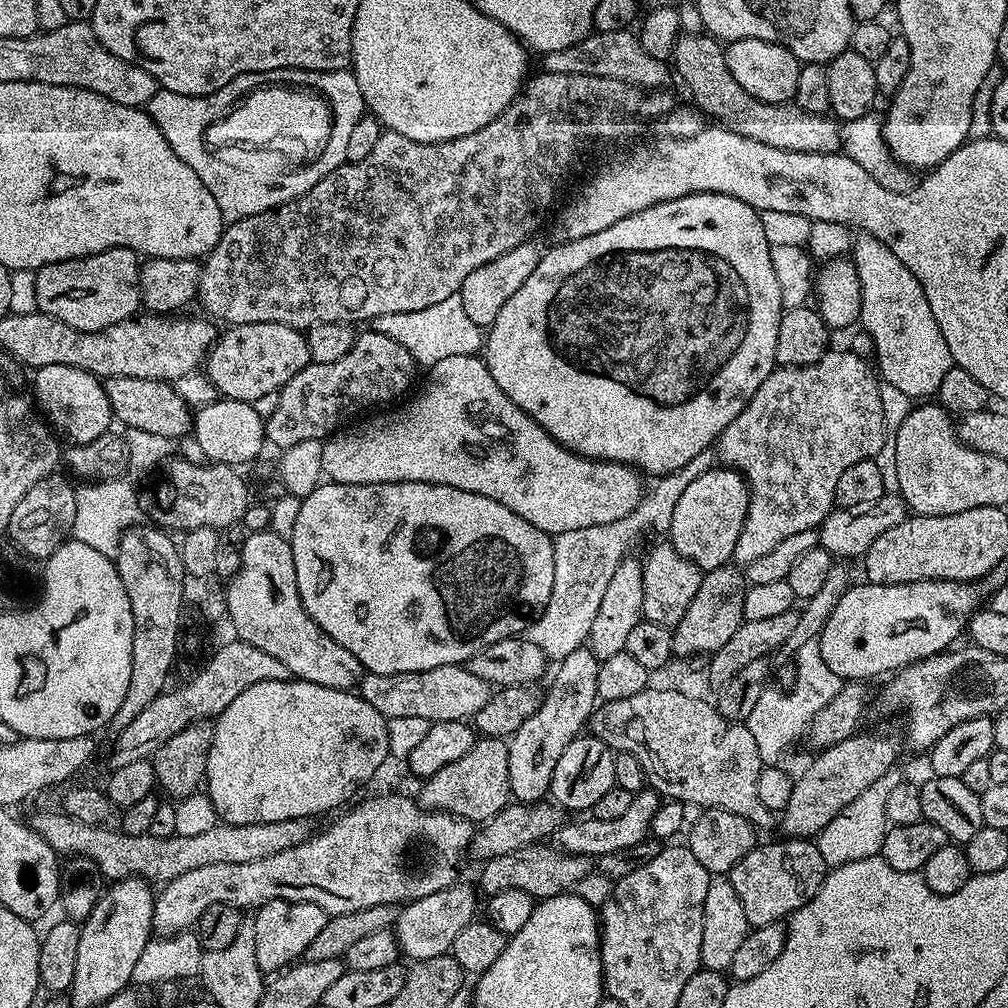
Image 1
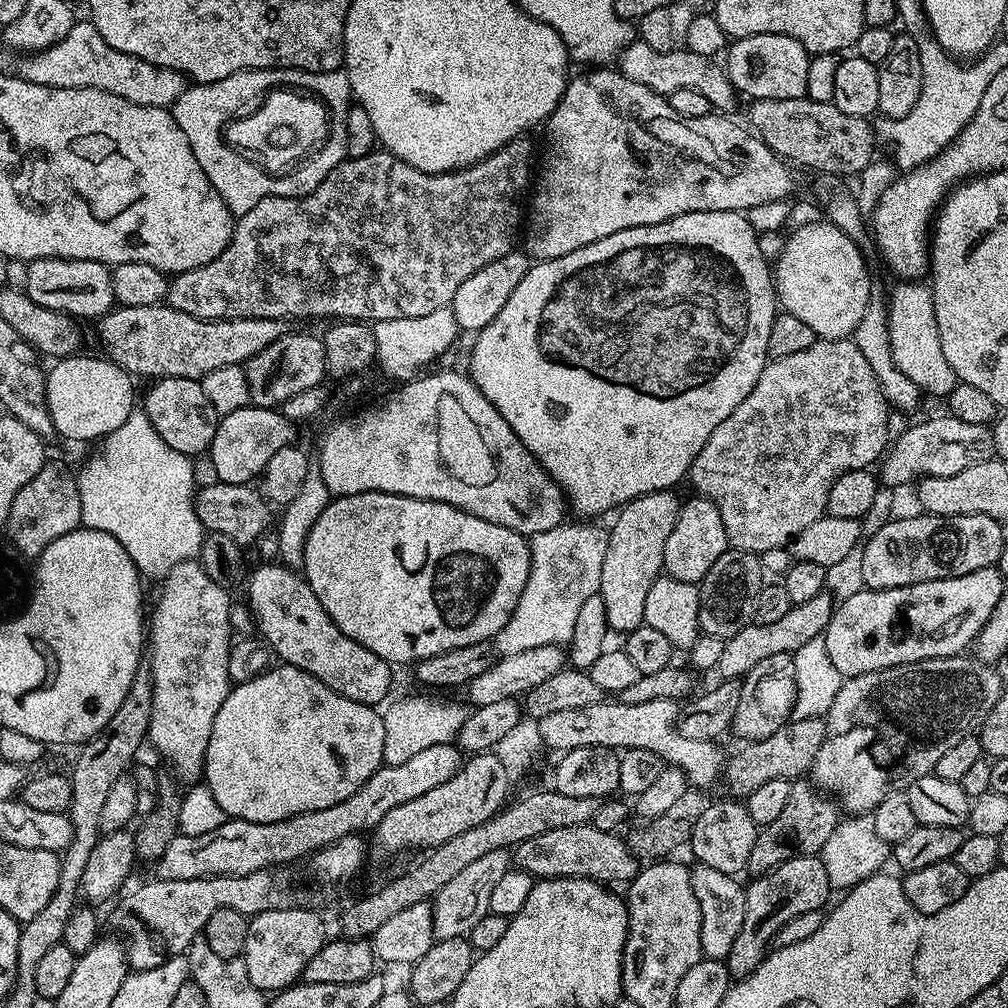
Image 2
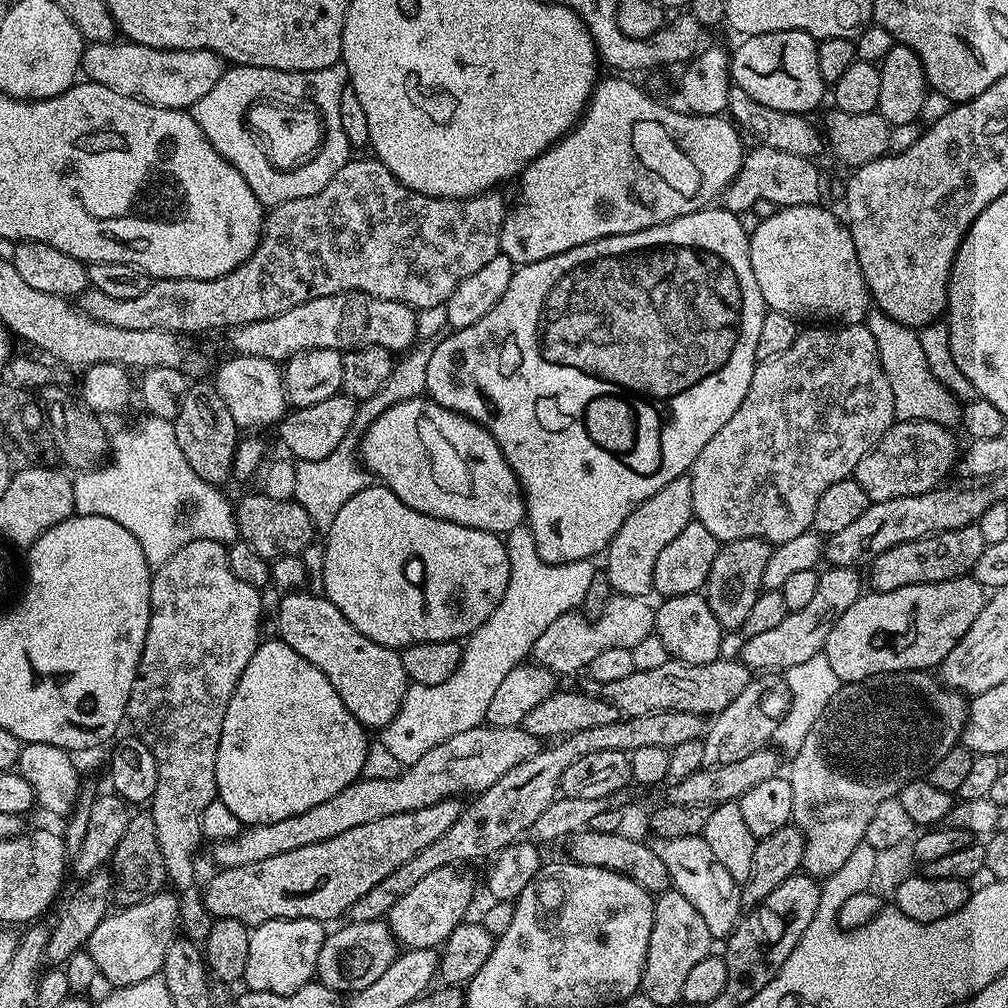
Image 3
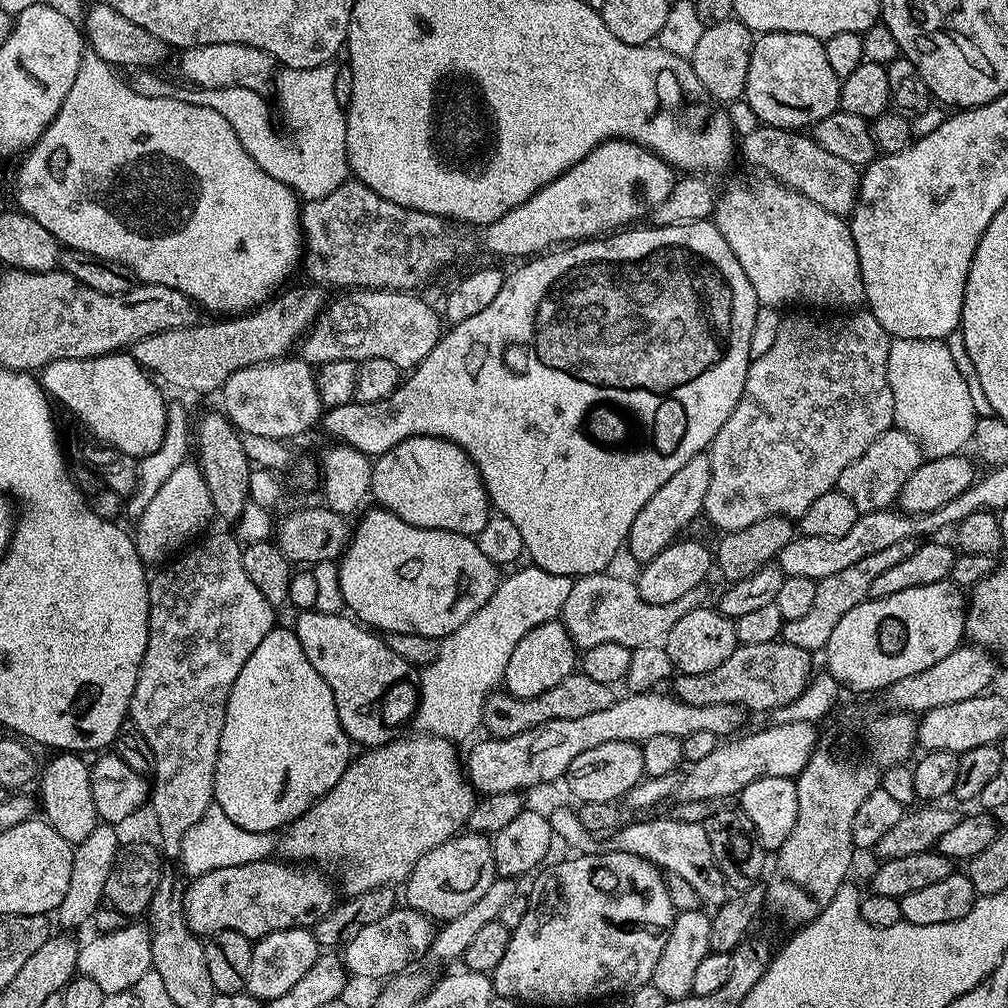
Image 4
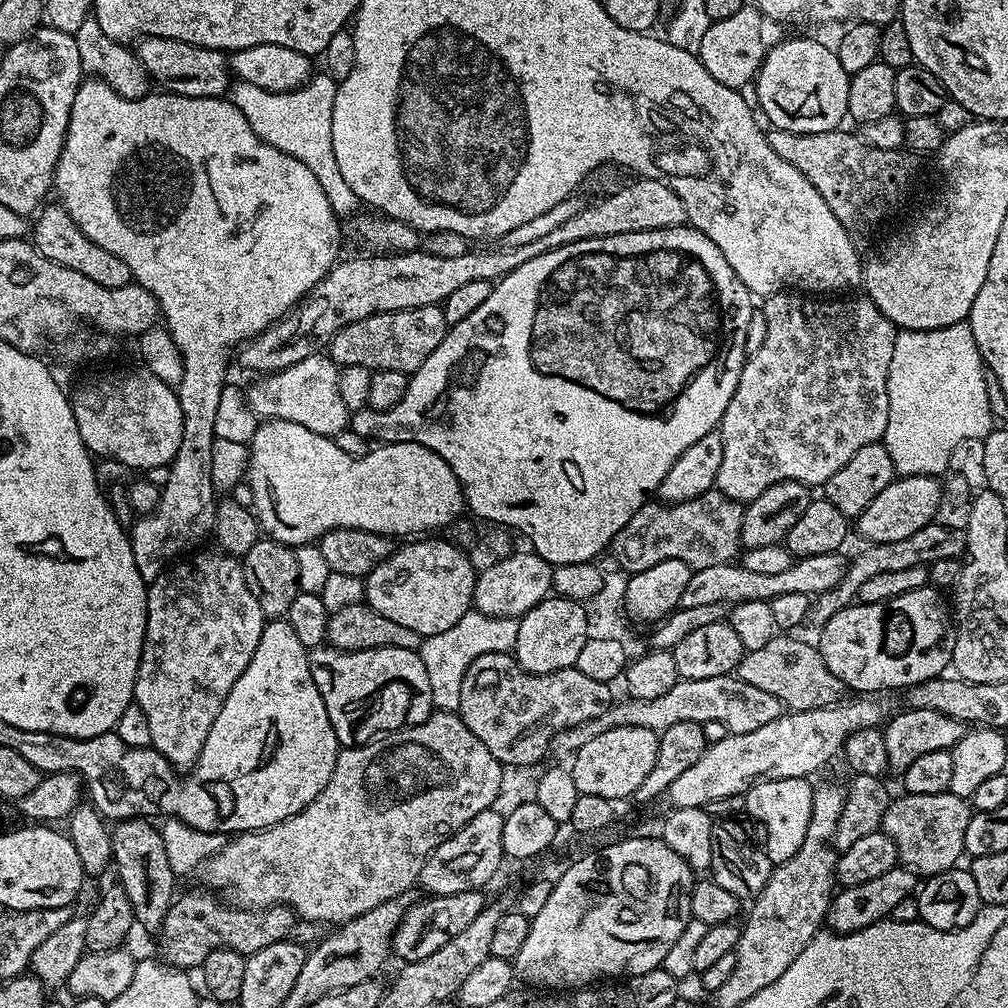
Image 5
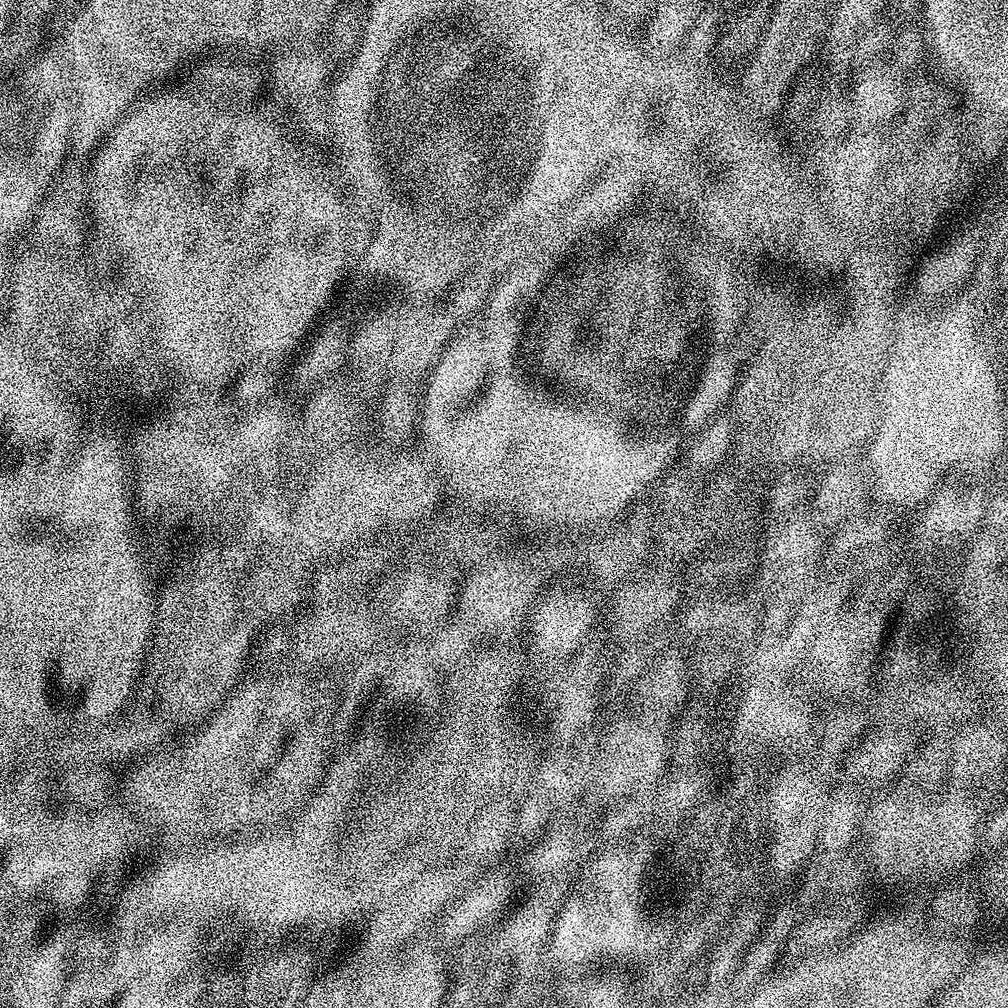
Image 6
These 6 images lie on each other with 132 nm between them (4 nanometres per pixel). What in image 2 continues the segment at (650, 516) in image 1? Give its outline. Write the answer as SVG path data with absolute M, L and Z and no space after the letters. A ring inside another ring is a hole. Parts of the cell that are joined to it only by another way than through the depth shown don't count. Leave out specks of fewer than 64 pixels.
M565 522L563 524L559 524L557 528L554 530L542 530L542 534L534 534L529 540L528 540L528 549L530 550L530 554L532 557L530 558L530 578L526 578L526 586L522 590L522 598L518 598L518 606L514 606L514 614L510 618L510 622L506 622L506 626L502 626L502 630L498 630L498 634L494 638L494 647L497 651L497 653L503 654L505 656L509 656L510 654L518 654L522 650L534 650L534 646L546 646L547 644L558 644L561 646L567 645L568 639L570 638L570 634L574 634L574 622L576 620L576 617L578 615L578 610L582 606L582 602L586 602L586 598L590 598L591 596L597 595L600 591L600 579L602 578L602 561L606 559L606 546L608 545L608 528L602 526L602 528L599 528L599 523L596 522L576 522L580 524L571 524L571 522Z

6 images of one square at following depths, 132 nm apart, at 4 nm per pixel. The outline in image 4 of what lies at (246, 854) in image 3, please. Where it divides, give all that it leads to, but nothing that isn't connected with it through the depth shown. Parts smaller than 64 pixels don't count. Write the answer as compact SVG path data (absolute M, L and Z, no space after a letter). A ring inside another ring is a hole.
M653 690L624 694L621 700L620 697L613 699L606 710L598 710L595 714L542 722L542 726L534 726L510 738L483 738L469 750L468 756L466 752L468 782L477 793L484 796L507 792L523 793L524 788L548 784L559 776L561 779L567 773L570 762L578 758L578 754L586 754L586 750L594 750L594 746L602 746L602 742L643 742L658 734L682 738L686 734L694 734L694 730L710 730L710 734L717 738L728 738L741 731L740 723L743 722L745 713L737 705L690 706L679 700L675 694L665 692Z

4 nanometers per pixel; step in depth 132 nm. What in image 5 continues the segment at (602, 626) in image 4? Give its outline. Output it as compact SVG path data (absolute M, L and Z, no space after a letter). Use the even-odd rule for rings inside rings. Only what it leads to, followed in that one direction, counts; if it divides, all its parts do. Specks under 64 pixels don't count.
M840 552L802 556L793 561L782 574L757 574L744 568L743 563L729 562L718 566L695 569L680 599L681 608L690 606L737 605L746 600L773 600L778 594L819 594L838 586L844 577L846 560Z

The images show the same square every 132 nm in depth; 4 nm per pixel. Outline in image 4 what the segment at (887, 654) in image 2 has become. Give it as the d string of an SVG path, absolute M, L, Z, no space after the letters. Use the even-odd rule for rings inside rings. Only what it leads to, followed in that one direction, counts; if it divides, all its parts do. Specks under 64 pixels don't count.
M951 579L934 582L934 586L914 586L914 590L901 590L899 594L890 594L886 598L863 600L840 619L838 626L834 626L834 634L830 634L826 649L826 671L845 689L853 688L856 692L876 692L879 688L880 691L887 690L894 682L910 678L910 674L930 670L934 662L942 662L946 654L961 647L965 639L965 611L965 593Z

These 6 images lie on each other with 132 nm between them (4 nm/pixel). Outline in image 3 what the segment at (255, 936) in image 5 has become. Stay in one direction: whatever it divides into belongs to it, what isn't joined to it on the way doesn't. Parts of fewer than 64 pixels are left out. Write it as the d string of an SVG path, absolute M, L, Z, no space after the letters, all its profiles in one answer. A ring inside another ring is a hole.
M459 799L440 800L434 806L426 806L413 812L399 812L386 818L378 818L374 822L366 822L363 826L354 826L354 830L342 830L342 834L330 838L326 842L314 842L310 846L298 846L298 850L286 850L286 854L274 854L270 858L262 858L262 862L250 862L250 866L234 866L213 871L208 885L203 885L202 895L206 910L213 918L225 920L234 918L238 922L255 926L262 922L270 922L278 918L310 918L321 922L336 920L340 915L351 913L354 902L382 882L402 862L410 862L430 842L442 838L450 826L458 818L462 807Z

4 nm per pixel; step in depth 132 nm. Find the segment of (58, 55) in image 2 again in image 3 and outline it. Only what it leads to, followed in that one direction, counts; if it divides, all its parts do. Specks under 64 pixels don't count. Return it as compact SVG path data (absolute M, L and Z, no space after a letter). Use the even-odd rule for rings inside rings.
M109 42L107 44L89 43L84 50L84 57L80 59L80 67L83 75L93 84L101 84L102 86L110 86L110 90L118 90L118 94L126 94L135 100L144 100L148 104L153 104L159 108L182 108L185 110L191 109L193 104L198 102L198 98L202 98L202 94L206 94L218 82L218 78L222 78L226 67L225 60L218 54L214 54L210 50L162 50L161 48L151 48L150 46L142 46L131 42Z

